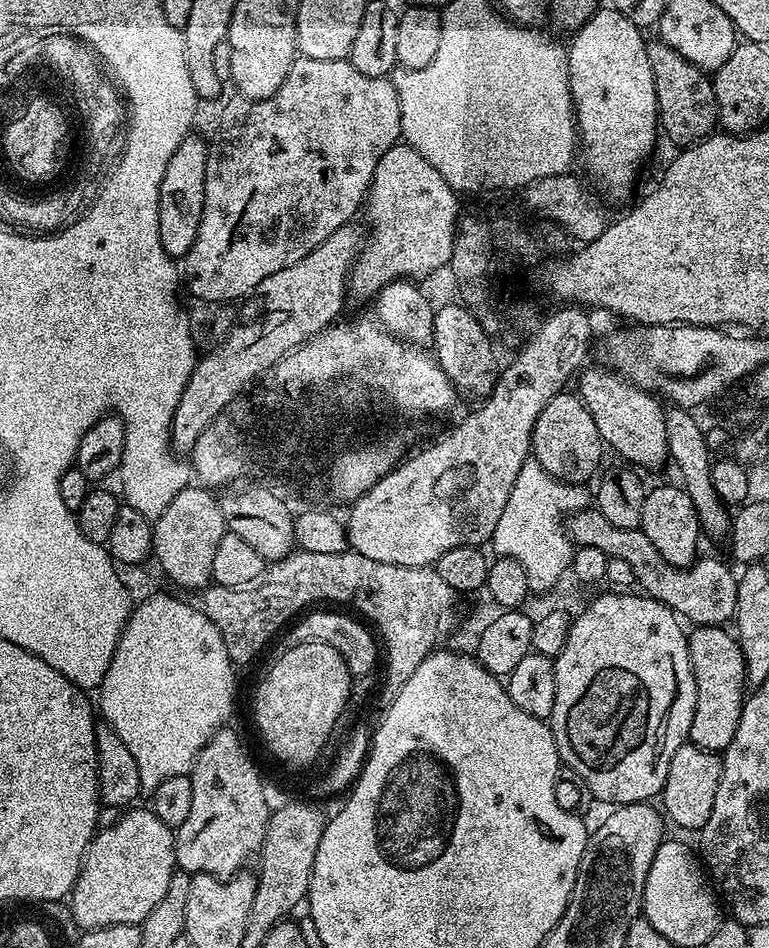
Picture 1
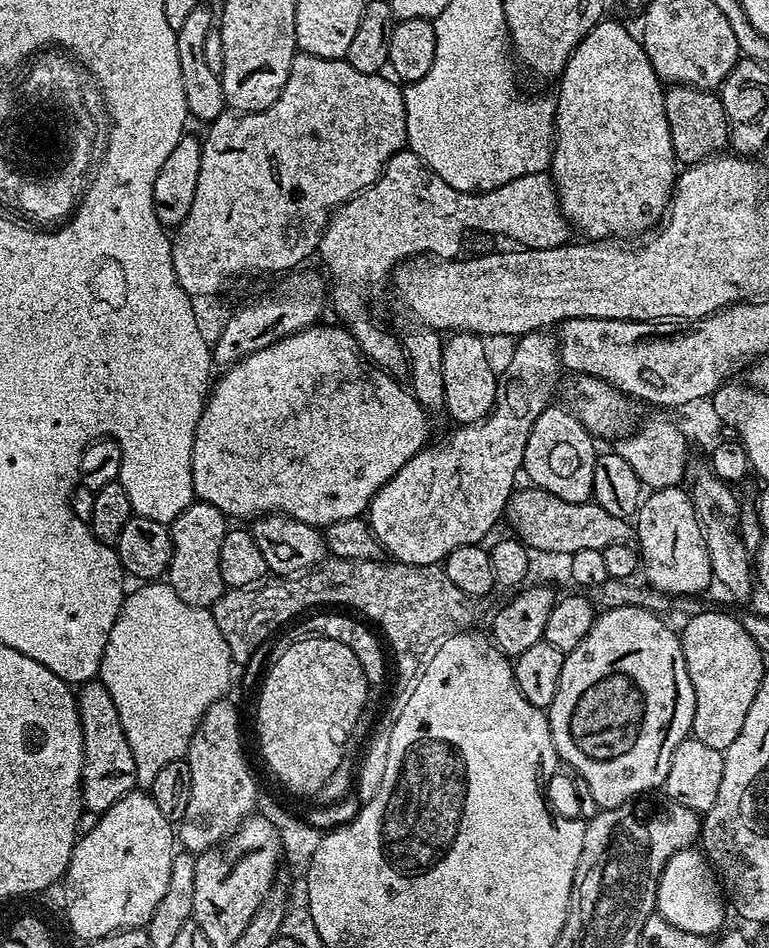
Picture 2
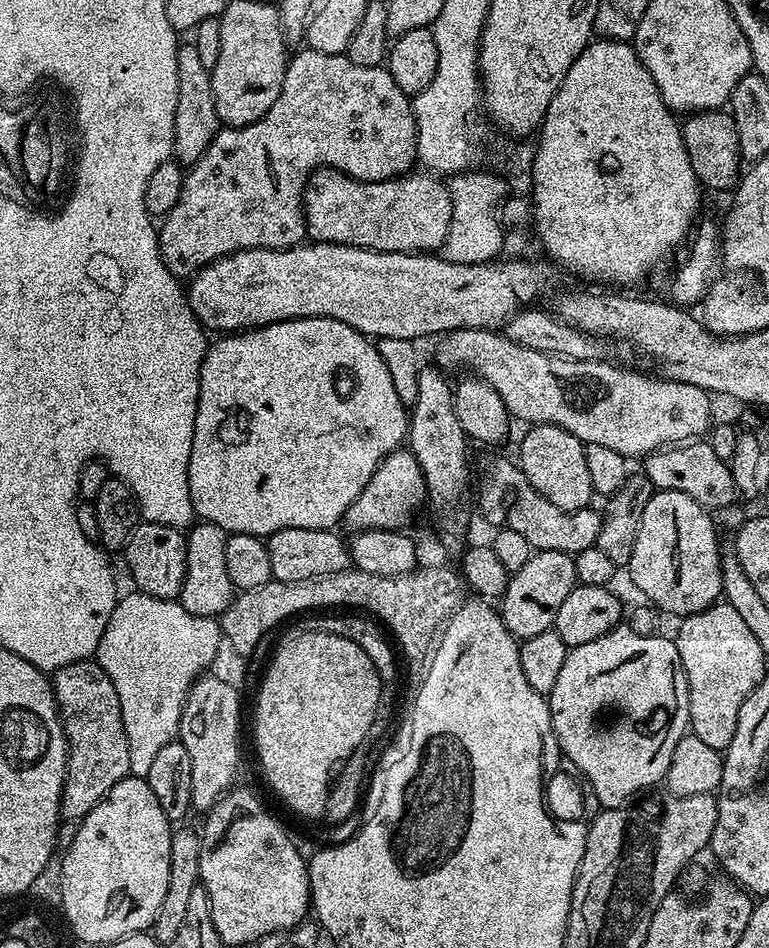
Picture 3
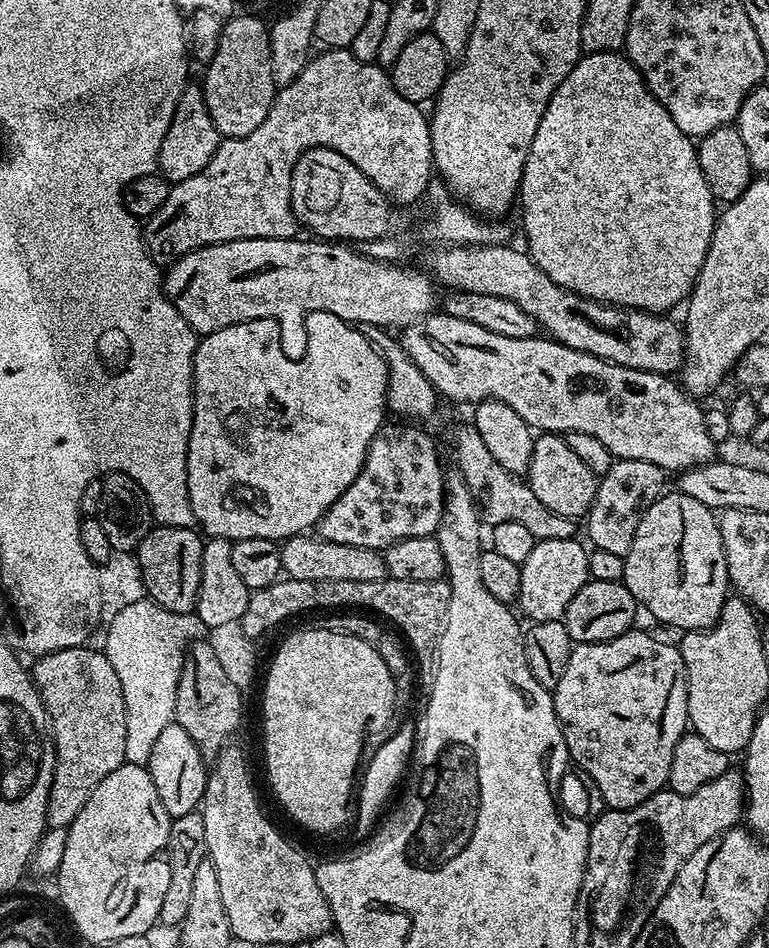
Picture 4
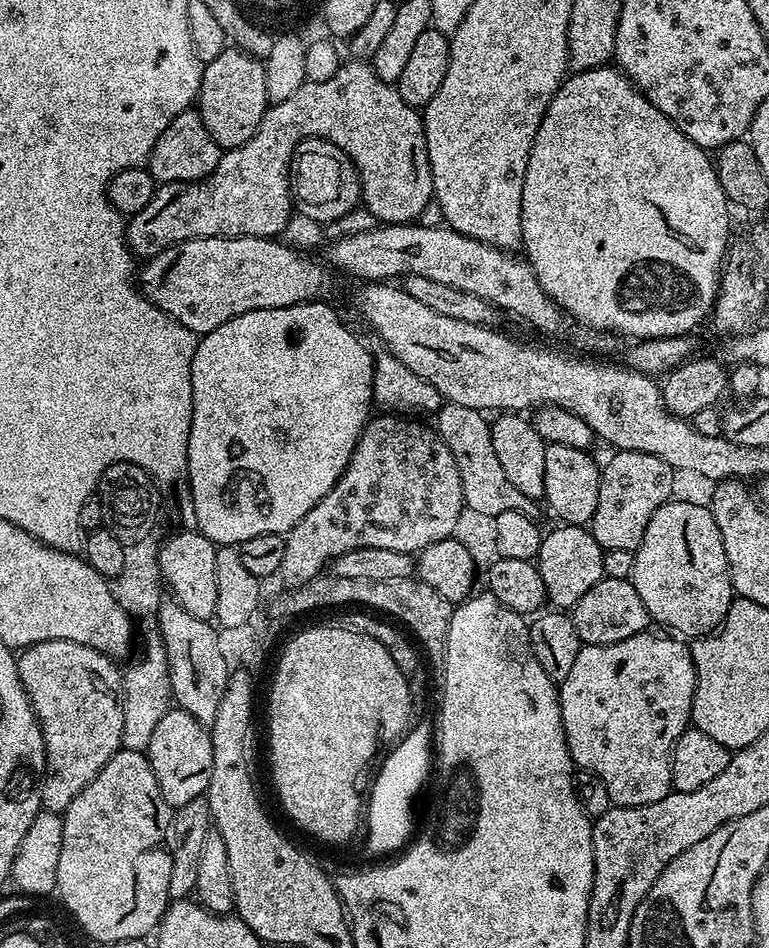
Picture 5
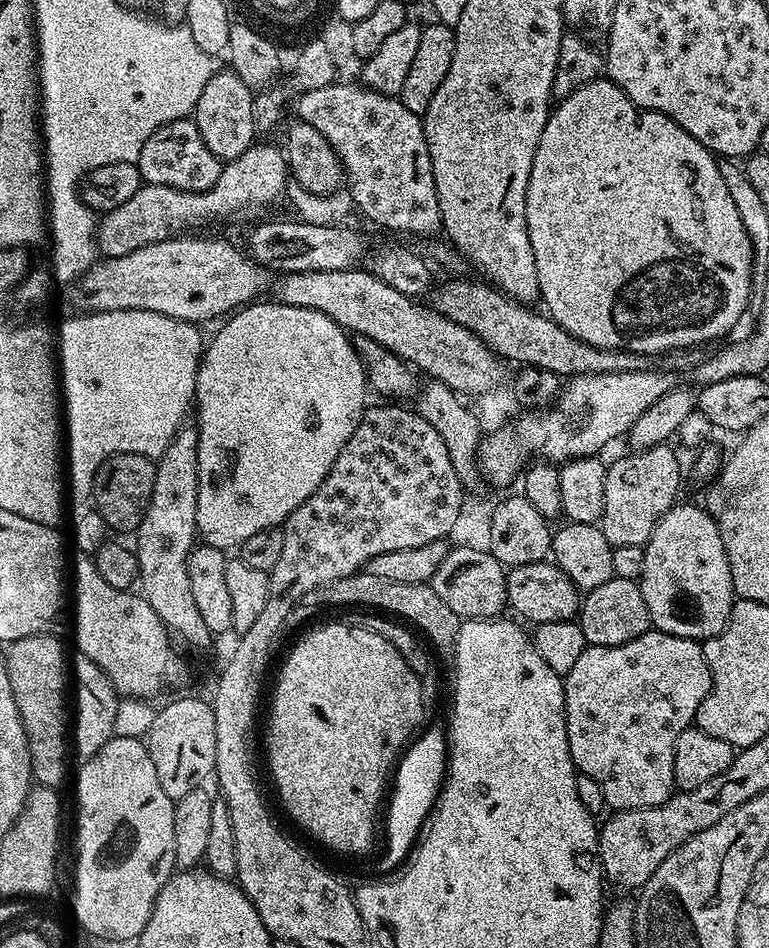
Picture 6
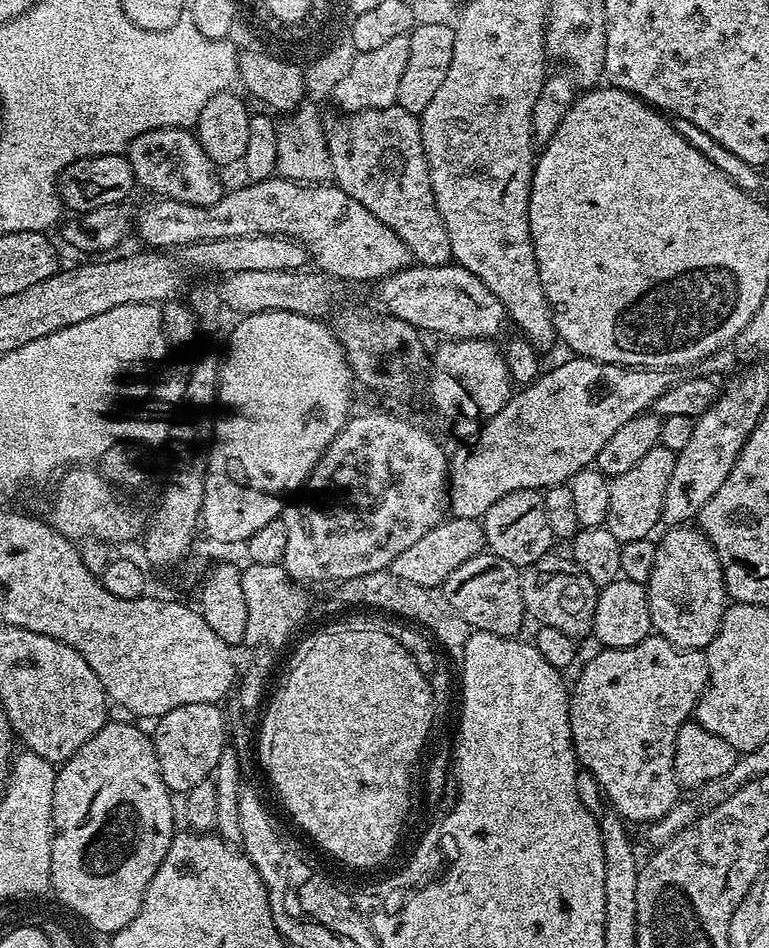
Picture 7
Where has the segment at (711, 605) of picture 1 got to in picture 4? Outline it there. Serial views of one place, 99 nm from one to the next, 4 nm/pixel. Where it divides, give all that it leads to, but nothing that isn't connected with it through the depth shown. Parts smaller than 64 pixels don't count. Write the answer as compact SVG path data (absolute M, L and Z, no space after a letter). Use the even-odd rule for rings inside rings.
M465 422L456 432L456 464L455 471L462 474L470 494L485 525L491 526L502 522L522 522L536 540L546 538L573 538L577 535L577 521L571 516L559 516L554 510L546 510L538 498L534 498L534 490L518 476L511 476L498 462L494 462L494 454L486 450L486 442L482 442L482 434L478 434L475 424Z

